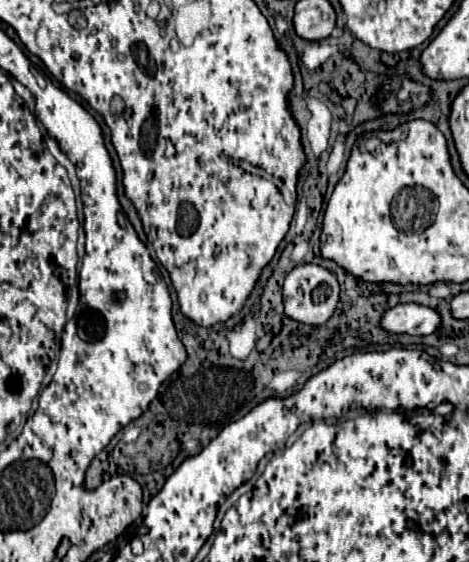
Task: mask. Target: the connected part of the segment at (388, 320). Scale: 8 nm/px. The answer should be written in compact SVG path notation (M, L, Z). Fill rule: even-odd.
M398 304L380 318L380 328L390 334L426 336L440 326L440 314L420 304Z

